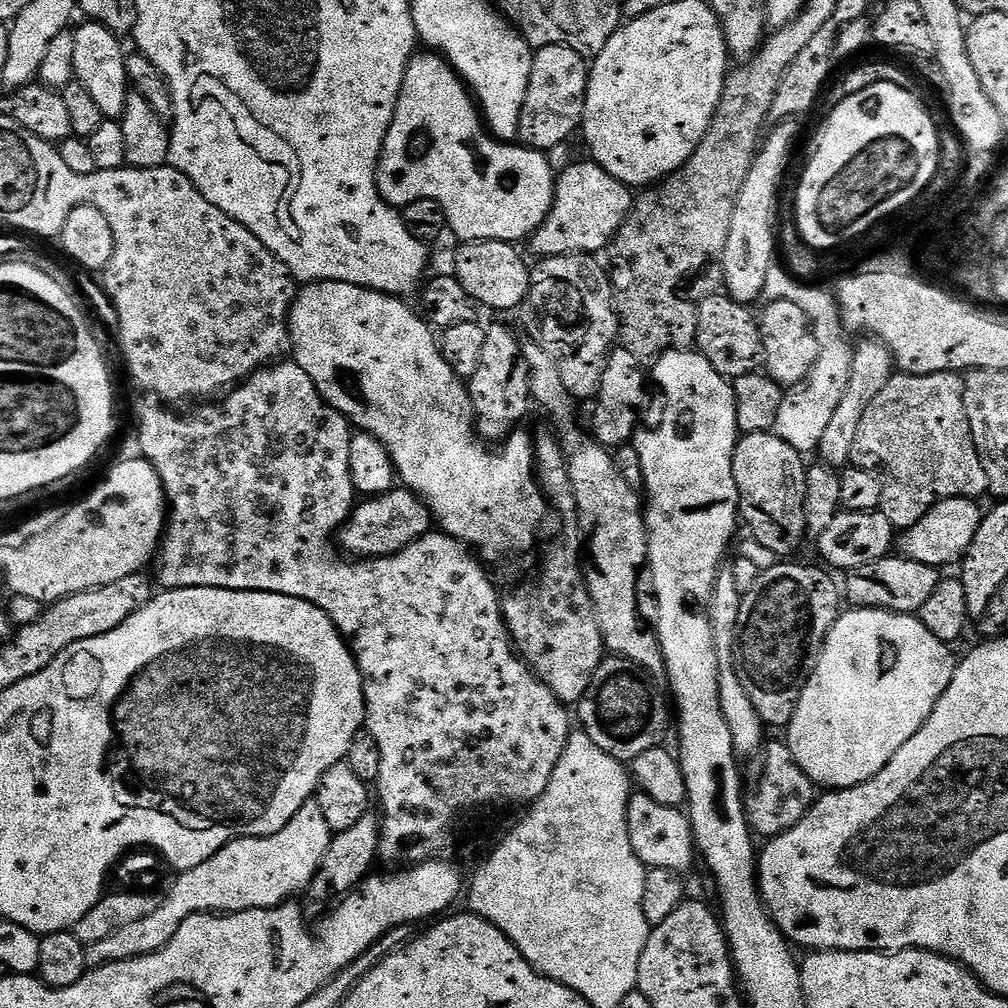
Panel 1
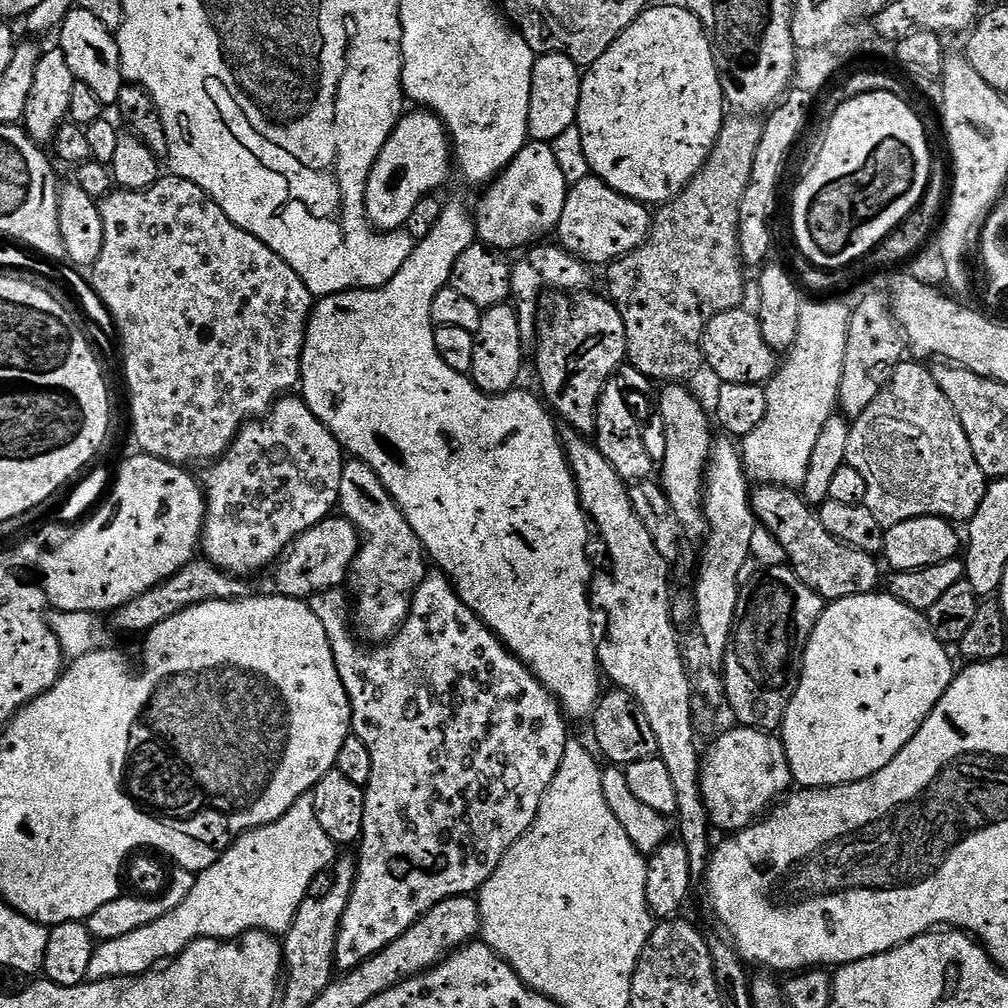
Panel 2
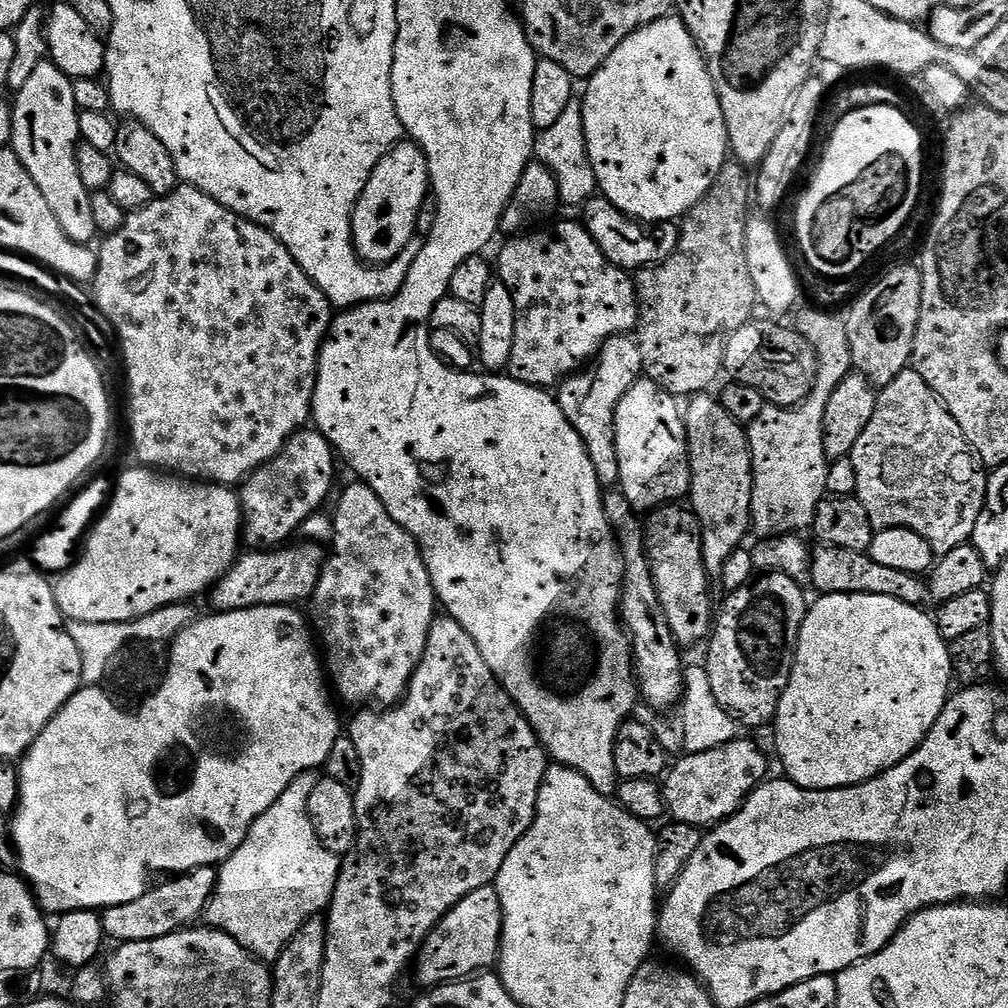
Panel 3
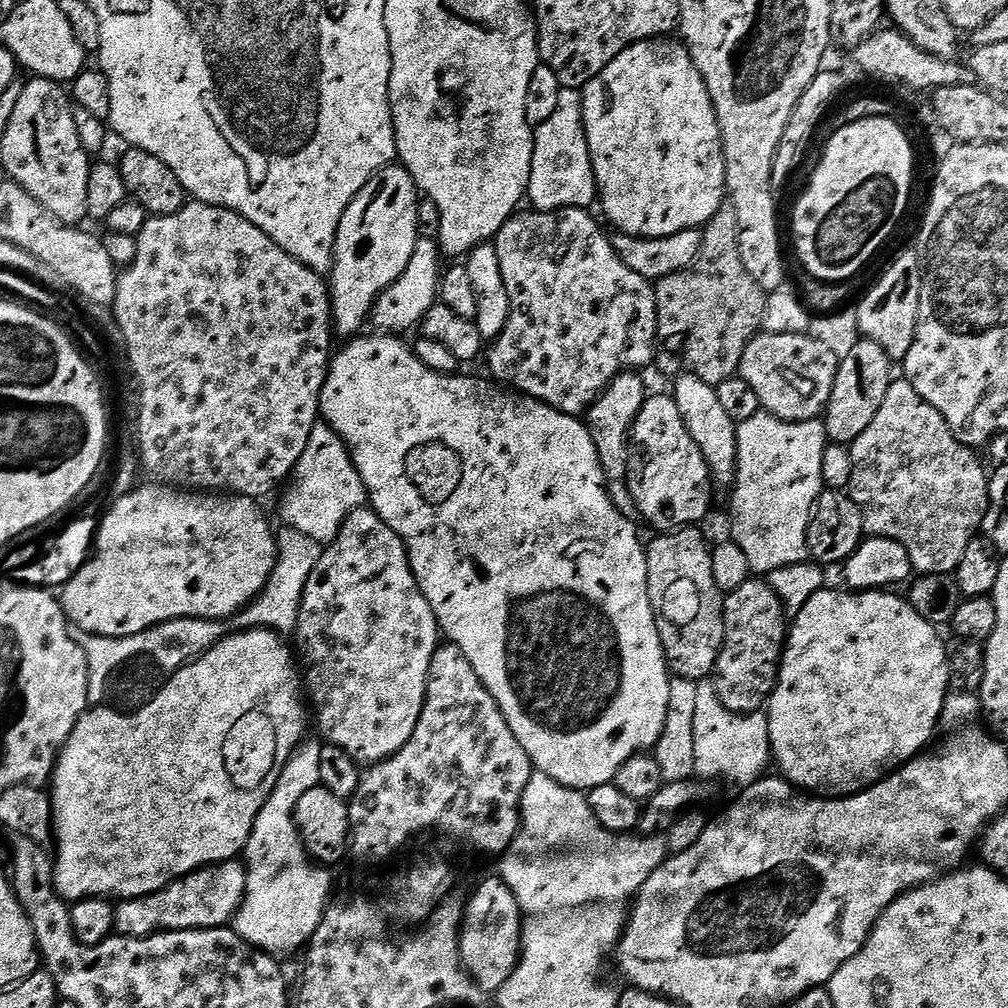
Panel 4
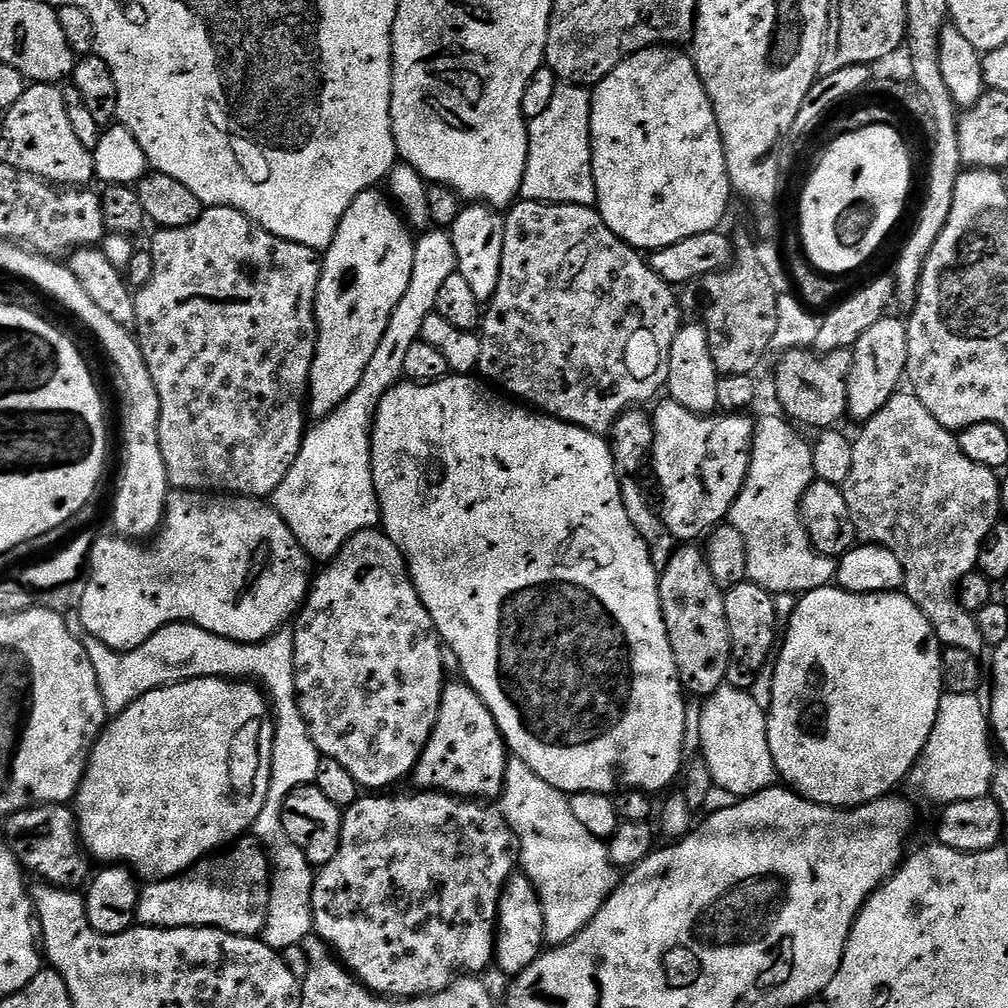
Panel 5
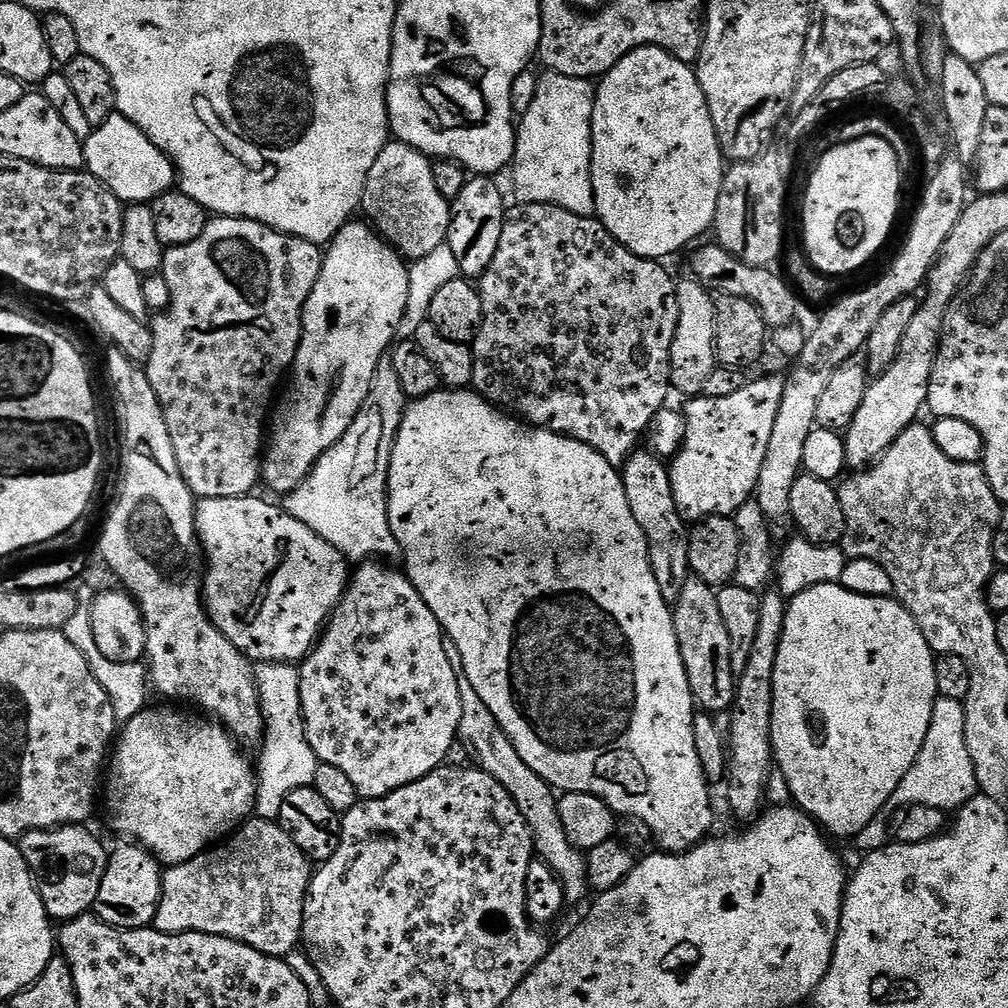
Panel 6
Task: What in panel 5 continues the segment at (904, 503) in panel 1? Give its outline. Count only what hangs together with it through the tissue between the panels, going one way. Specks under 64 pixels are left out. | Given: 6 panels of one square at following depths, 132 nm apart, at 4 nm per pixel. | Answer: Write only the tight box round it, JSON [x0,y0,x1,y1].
[842,390,1001,654]

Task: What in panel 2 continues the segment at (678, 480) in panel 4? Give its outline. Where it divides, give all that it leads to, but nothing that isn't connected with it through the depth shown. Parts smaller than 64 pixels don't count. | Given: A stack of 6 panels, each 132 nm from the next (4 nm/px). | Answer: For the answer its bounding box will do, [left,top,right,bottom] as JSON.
[594,366,654,482]

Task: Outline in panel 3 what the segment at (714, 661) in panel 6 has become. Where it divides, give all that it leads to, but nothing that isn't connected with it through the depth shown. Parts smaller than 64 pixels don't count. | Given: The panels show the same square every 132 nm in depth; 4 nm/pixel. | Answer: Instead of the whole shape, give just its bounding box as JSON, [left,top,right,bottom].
[644,502,714,648]

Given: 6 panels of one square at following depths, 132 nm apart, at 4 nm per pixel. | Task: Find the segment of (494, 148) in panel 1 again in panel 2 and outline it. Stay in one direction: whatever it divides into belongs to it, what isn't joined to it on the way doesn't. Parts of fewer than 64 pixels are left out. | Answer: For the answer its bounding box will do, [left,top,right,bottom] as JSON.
[366,110,569,250]

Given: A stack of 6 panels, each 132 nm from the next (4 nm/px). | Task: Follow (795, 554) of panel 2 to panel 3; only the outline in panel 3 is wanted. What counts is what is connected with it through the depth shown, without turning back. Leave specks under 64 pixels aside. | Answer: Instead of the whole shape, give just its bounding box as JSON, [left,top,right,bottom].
[810,544,930,608]

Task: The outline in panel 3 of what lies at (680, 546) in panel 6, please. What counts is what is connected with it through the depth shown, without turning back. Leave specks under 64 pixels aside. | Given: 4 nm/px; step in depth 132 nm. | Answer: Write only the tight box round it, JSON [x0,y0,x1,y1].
[554,335,644,486]

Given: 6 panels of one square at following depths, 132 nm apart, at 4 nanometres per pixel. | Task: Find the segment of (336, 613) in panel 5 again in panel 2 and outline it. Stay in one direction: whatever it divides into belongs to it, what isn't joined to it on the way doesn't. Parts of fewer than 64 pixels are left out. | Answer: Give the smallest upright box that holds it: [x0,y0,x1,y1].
[338,458,426,642]

